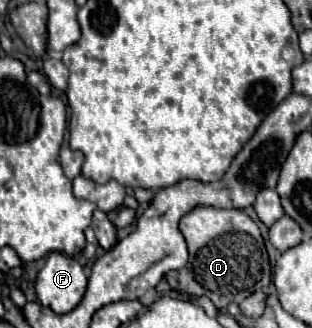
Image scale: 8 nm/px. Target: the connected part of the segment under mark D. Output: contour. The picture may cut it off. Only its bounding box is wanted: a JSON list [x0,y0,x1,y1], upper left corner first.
[165,205,271,309]

